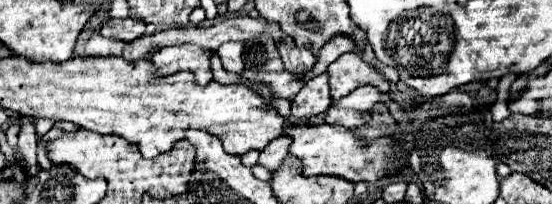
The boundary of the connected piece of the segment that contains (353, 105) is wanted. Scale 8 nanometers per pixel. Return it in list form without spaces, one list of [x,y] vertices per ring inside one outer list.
[[[363,85],[359,89],[355,89],[353,93],[349,93],[347,97],[341,99],[333,99],[331,107],[347,107],[347,109],[359,109],[359,111],[369,111],[375,103],[387,103],[391,101],[389,95],[381,93],[377,87],[373,85]]]

